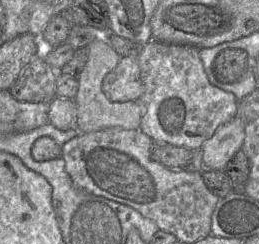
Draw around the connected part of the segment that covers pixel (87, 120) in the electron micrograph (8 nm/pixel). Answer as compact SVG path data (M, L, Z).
M104 36L95 38L87 45L88 60L77 78L78 91L73 99L77 108L76 127L80 133L98 131L105 128L140 129L143 116L141 98L134 101L113 102L102 90L104 77L111 72L120 60L119 54Z

